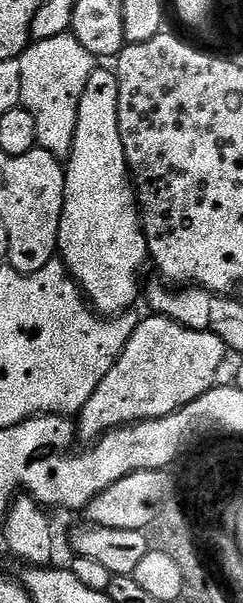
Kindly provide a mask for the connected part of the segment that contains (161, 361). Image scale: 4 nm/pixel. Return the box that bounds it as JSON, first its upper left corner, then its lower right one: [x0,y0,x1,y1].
[79,315,226,443]

